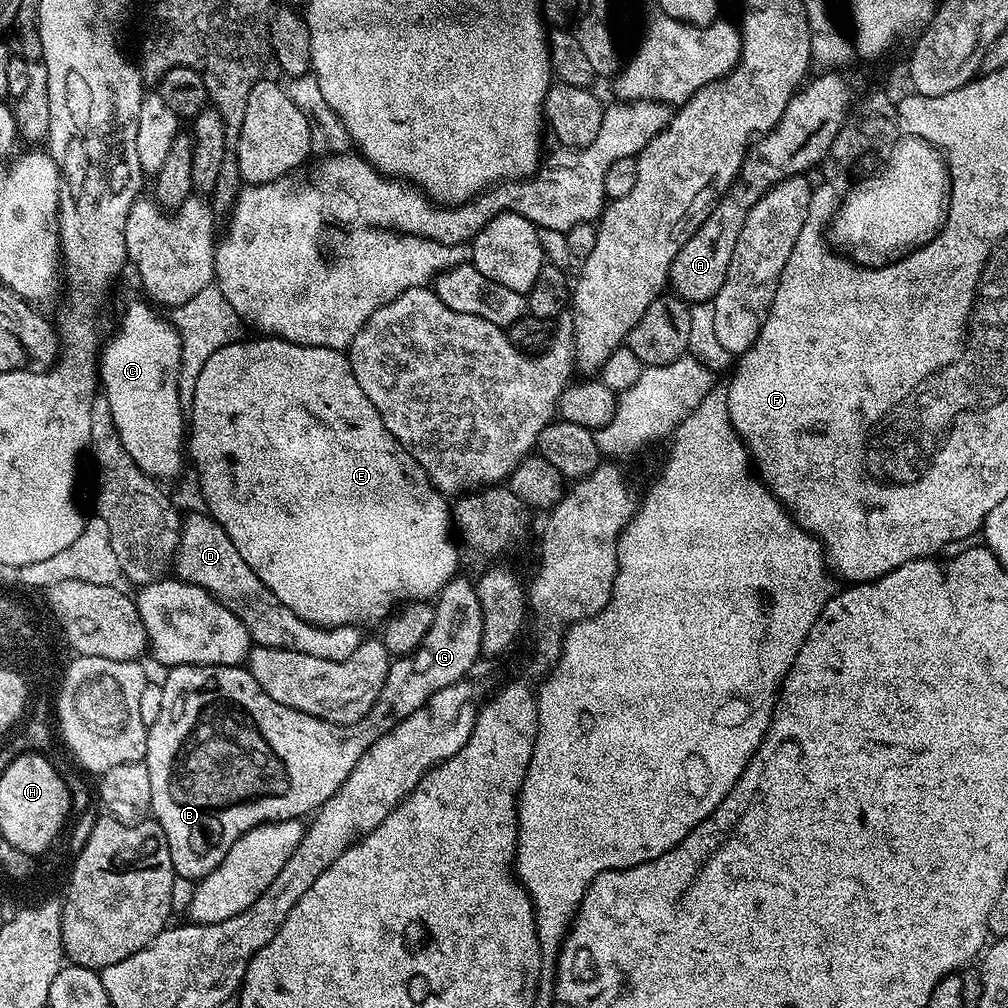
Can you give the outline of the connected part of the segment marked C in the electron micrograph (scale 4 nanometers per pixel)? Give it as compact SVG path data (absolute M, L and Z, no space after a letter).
M143 299L124 308L124 317L112 337L105 339L98 356L98 380L102 392L109 399L110 411L118 437L125 450L148 476L157 482L165 482L180 472L186 461L186 408L179 396L179 372L182 350L180 335L167 315L159 316L157 309Z

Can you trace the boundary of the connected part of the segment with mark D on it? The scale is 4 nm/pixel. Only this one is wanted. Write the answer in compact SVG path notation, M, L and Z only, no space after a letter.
M203 511L200 512L192 512L189 516L185 515L182 520L182 527L179 530L179 544L174 553L175 575L179 579L206 590L218 602L222 602L222 606L229 608L240 619L242 626L246 626L253 641L261 648L285 648L302 654L311 654L314 658L326 658L326 662L346 662L346 658L350 658L350 654L354 654L354 650L358 650L358 646L362 643L362 635L360 636L361 629L357 625L338 624L331 628L323 628L298 618L298 614L294 614L294 610L290 610L290 606L283 604L264 585L262 578L258 578L258 574L254 574L254 570L250 570L250 566L246 566L246 562L242 562L242 554L238 554L238 550L234 550L234 542L230 542L226 530L222 530L222 526L217 520L213 520Z

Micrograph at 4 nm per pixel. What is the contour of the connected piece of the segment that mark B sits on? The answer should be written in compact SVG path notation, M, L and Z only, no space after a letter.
M178 664L167 669L168 677L162 680L162 710L154 713L148 730L146 754L142 763L150 770L150 798L152 799L151 815L157 824L162 826L166 834L166 842L170 846L172 865L176 867L177 877L196 876L203 878L216 869L226 858L230 846L242 838L251 828L259 824L274 824L277 820L294 820L307 817L321 808L332 795L351 776L354 766L352 761L352 724L332 724L317 716L294 710L290 706L282 706L282 702L274 702L262 686L252 677L247 667L234 664Z

